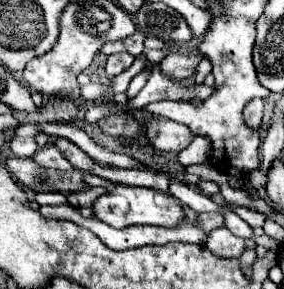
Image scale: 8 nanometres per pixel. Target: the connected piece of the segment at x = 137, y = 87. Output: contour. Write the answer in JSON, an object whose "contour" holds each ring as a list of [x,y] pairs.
{"contour":[[[145,69],[136,75],[135,78],[133,78],[131,85],[129,85],[129,89],[127,89],[127,97],[129,97],[129,99],[133,99],[133,95],[137,95],[137,93],[141,91],[141,89],[145,86],[150,74],[151,70]]]}

